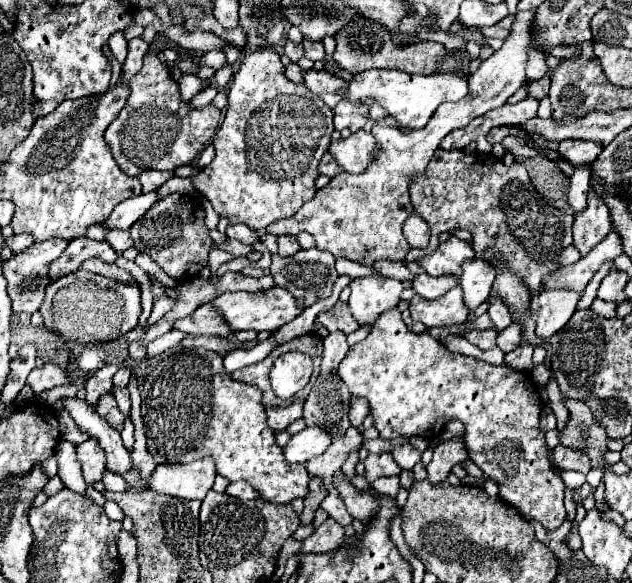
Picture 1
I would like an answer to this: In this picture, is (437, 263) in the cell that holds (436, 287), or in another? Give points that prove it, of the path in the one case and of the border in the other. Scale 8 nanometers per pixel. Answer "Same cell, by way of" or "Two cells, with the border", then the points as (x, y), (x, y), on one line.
Two cells, with the border (424, 273), (429, 274), (433, 277), (449, 276), (450, 278), (459, 278)

